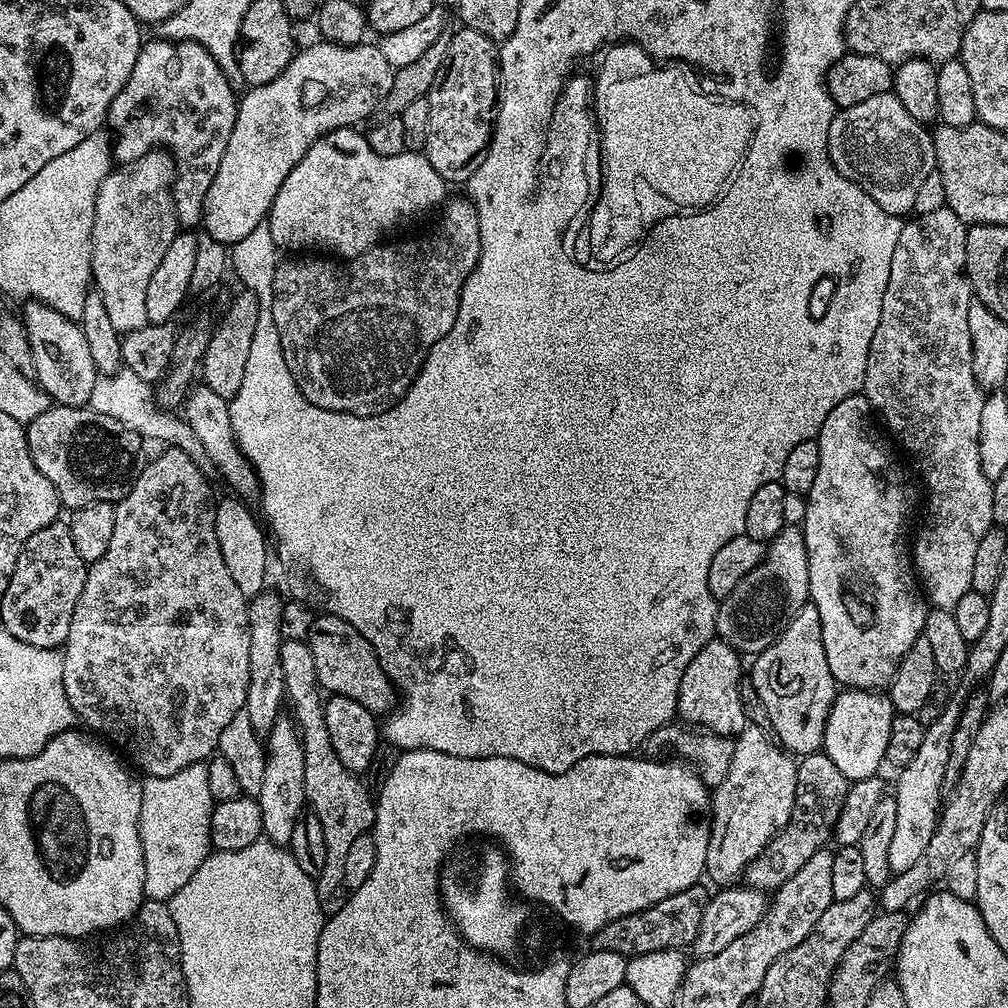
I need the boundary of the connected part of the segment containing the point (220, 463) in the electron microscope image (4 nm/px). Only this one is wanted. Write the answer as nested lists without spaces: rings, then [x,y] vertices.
[[[196,386],[191,389],[183,403],[182,416],[194,428],[204,446],[217,473],[224,475],[229,486],[236,490],[235,495],[245,502],[252,502],[260,496],[260,477],[252,467],[252,461],[244,456],[236,442],[236,431],[230,422],[229,401],[219,396],[207,386]]]

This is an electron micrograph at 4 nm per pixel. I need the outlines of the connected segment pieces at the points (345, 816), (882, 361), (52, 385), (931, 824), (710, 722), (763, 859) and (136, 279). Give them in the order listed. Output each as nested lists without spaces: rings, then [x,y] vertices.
[[[285,639],[280,648],[280,665],[287,699],[296,707],[294,720],[300,729],[300,741],[304,747],[306,762],[304,798],[307,807],[318,818],[318,822],[322,822],[322,838],[326,842],[326,866],[322,866],[322,874],[315,877],[315,881],[320,908],[325,917],[329,917],[342,910],[342,906],[348,901],[350,892],[344,887],[346,857],[350,845],[375,825],[376,806],[373,793],[368,793],[367,786],[360,781],[363,779],[357,773],[346,770],[338,754],[334,754],[334,745],[330,742],[330,730],[326,730],[324,721],[325,701],[316,683],[314,654],[310,654],[307,643],[303,639]]]
[[[946,206],[930,214],[913,215],[911,219],[905,223],[902,234],[898,234],[898,246],[894,246],[894,258],[890,258],[890,282],[886,282],[886,294],[882,294],[882,314],[870,342],[862,392],[872,404],[873,413],[884,419],[893,438],[920,467],[928,491],[928,513],[916,540],[914,536],[914,568],[927,599],[935,607],[952,610],[964,594],[972,591],[974,557],[983,536],[994,527],[992,481],[982,474],[978,458],[986,392],[974,378],[972,369],[968,311],[974,297],[966,275],[968,228]]]
[[[29,299],[22,313],[24,329],[30,338],[30,350],[34,354],[35,379],[41,389],[56,404],[71,408],[83,408],[89,403],[91,391],[98,377],[94,358],[90,358],[90,346],[86,334],[75,320],[67,320],[49,304]]]
[[[949,699],[941,707],[938,720],[933,725],[925,727],[922,746],[918,746],[918,754],[914,754],[914,758],[910,758],[910,762],[899,769],[897,776],[900,777],[897,778],[894,789],[898,802],[898,819],[894,825],[888,858],[893,874],[910,870],[910,866],[914,866],[914,862],[918,862],[918,858],[926,854],[930,838],[934,838],[934,830],[942,811],[942,797],[946,792],[944,775],[946,762],[950,762],[950,738],[954,738],[954,726],[958,726],[962,707],[959,699],[951,700]]]
[[[713,638],[706,646],[702,646],[702,650],[694,654],[690,666],[686,666],[682,674],[676,703],[679,719],[719,736],[733,738],[739,736],[740,731],[746,726],[740,660],[742,661],[741,653],[733,650],[729,644],[719,638]]]
[[[823,750],[811,752],[796,765],[796,801],[794,810],[786,822],[786,826],[750,862],[744,869],[743,879],[747,887],[757,890],[775,890],[781,888],[786,881],[794,878],[798,870],[811,858],[819,848],[825,847],[830,840],[830,829],[842,810],[842,802],[848,793],[850,781],[844,777],[842,770],[830,762]]]
[[[157,150],[148,152],[133,164],[109,172],[98,190],[92,231],[92,278],[95,291],[102,298],[102,306],[106,306],[106,315],[118,333],[127,334],[149,324],[146,318],[146,289],[150,274],[158,270],[158,262],[162,262],[166,246],[170,246],[178,231],[176,212],[172,208],[172,182],[177,175],[171,151]]]

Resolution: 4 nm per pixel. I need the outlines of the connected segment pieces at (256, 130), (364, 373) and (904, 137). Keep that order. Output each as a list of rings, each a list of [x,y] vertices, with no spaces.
[[[319,43],[312,44],[309,48],[301,47],[292,57],[290,66],[286,66],[286,70],[282,70],[274,82],[248,88],[245,96],[243,93],[239,97],[234,130],[230,134],[230,142],[226,142],[226,154],[222,154],[218,174],[214,174],[214,182],[210,182],[202,221],[203,231],[225,246],[236,244],[246,238],[254,226],[267,221],[268,212],[272,209],[282,182],[286,182],[290,170],[298,166],[315,140],[336,128],[359,125],[359,120],[366,119],[375,108],[377,111],[383,105],[386,94],[390,94],[394,69],[386,62],[386,58],[382,58],[375,43]]]
[[[449,199],[443,205],[444,217],[433,232],[425,236],[416,236],[413,240],[400,240],[397,244],[381,242],[375,248],[366,250],[361,256],[354,256],[341,262],[336,258],[320,258],[324,260],[304,260],[308,258],[292,258],[289,264],[281,263],[274,274],[274,294],[272,295],[272,313],[274,326],[278,326],[278,338],[282,338],[282,350],[286,358],[286,366],[294,378],[294,382],[302,390],[304,397],[314,406],[325,408],[331,412],[344,412],[347,416],[376,416],[386,412],[397,400],[402,399],[408,387],[416,381],[416,376],[428,356],[428,351],[454,326],[454,318],[458,314],[460,295],[464,289],[466,278],[475,272],[480,260],[480,227],[476,205],[471,199]]]
[[[892,92],[874,94],[874,98],[858,102],[858,106],[839,109],[830,122],[828,153],[839,172],[848,180],[853,180],[866,194],[870,194],[872,202],[882,206],[882,210],[886,210],[889,216],[903,217],[904,212],[912,212],[914,197],[922,187],[922,181],[936,167],[931,131],[919,124]]]

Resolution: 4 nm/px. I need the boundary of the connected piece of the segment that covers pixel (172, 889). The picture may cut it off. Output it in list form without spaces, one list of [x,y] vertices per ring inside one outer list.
[[[207,763],[191,764],[186,770],[169,776],[150,776],[142,783],[142,814],[140,815],[140,837],[142,838],[142,858],[144,859],[144,894],[150,900],[169,901],[190,878],[194,870],[210,854],[210,818],[214,801],[210,794],[210,781],[207,778]]]

